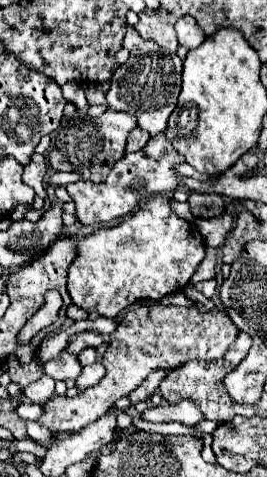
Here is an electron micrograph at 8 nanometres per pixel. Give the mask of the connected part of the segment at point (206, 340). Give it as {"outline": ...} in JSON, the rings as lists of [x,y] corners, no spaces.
{"outline":[[[137,305],[133,311],[127,311],[125,317],[121,319],[119,327],[111,333],[111,341],[109,347],[103,355],[103,365],[107,367],[107,375],[93,387],[87,387],[83,393],[79,393],[77,397],[51,397],[45,405],[43,405],[43,415],[37,419],[39,425],[47,427],[49,431],[53,431],[55,435],[65,435],[65,433],[77,433],[79,429],[87,427],[89,423],[93,423],[95,419],[99,419],[101,415],[105,415],[117,399],[127,397],[133,389],[137,389],[143,379],[155,371],[155,369],[177,369],[183,363],[191,361],[191,359],[203,359],[203,361],[213,361],[225,355],[225,351],[229,349],[229,345],[237,339],[239,331],[237,327],[231,323],[231,319],[225,315],[225,311],[207,311],[201,313],[197,305],[189,305],[189,307],[173,307],[173,305]]]}

